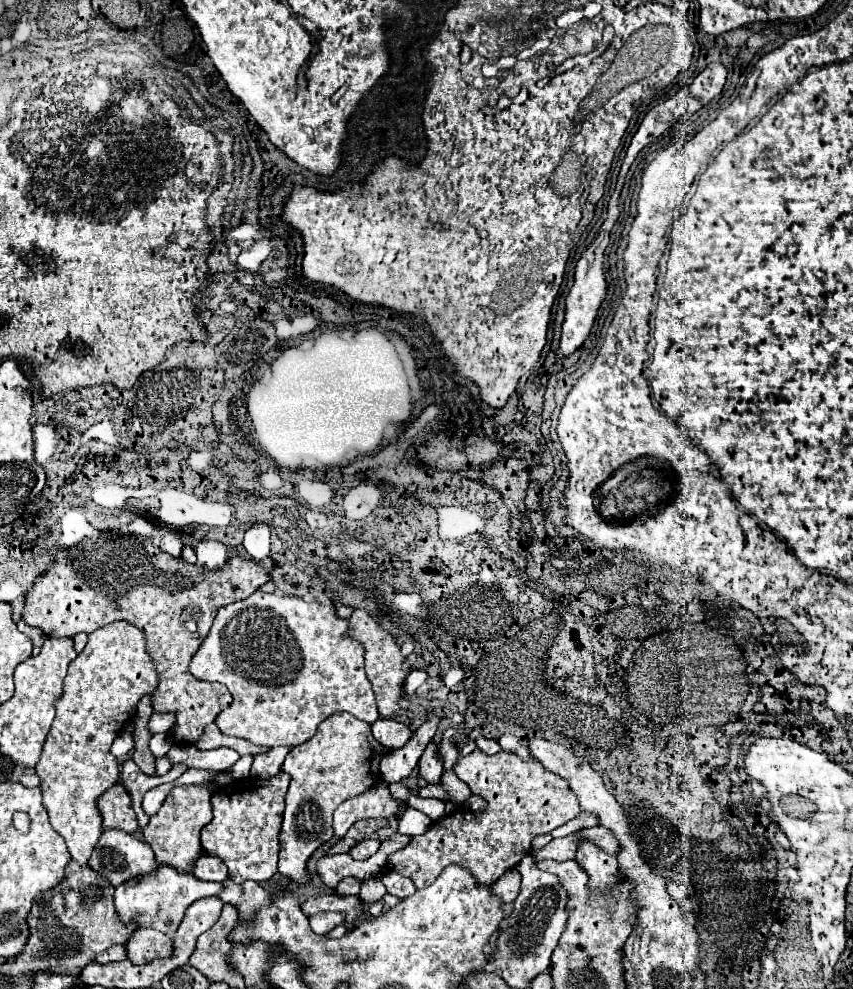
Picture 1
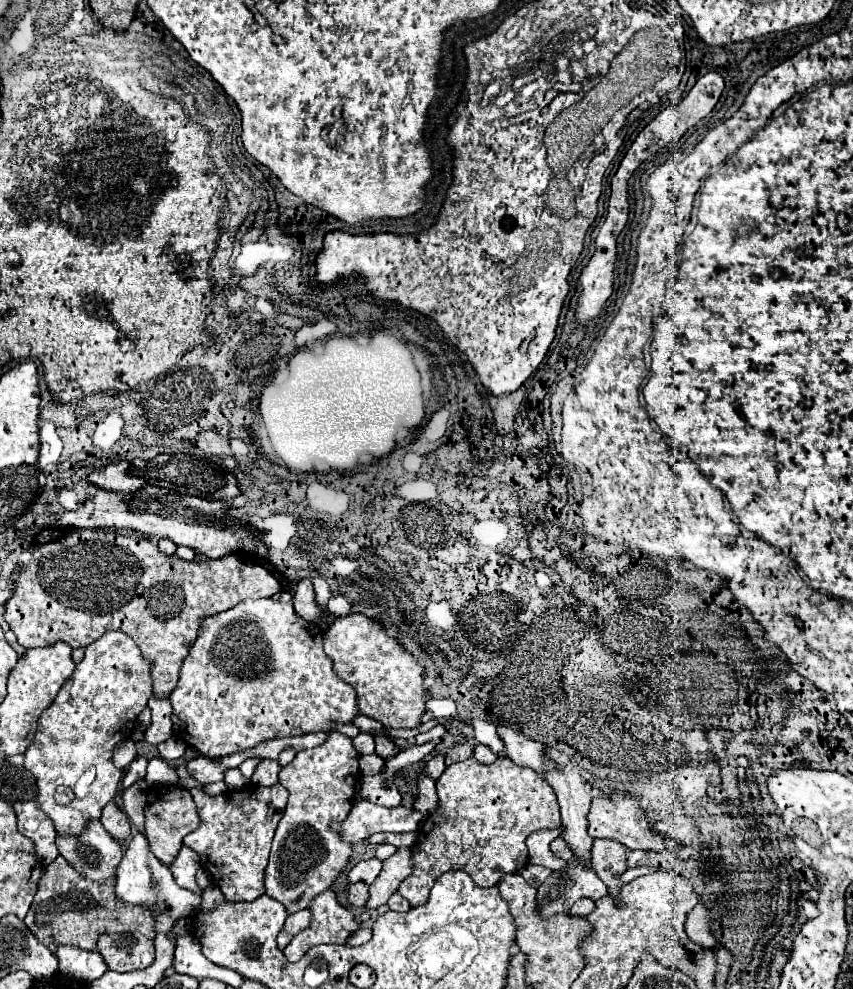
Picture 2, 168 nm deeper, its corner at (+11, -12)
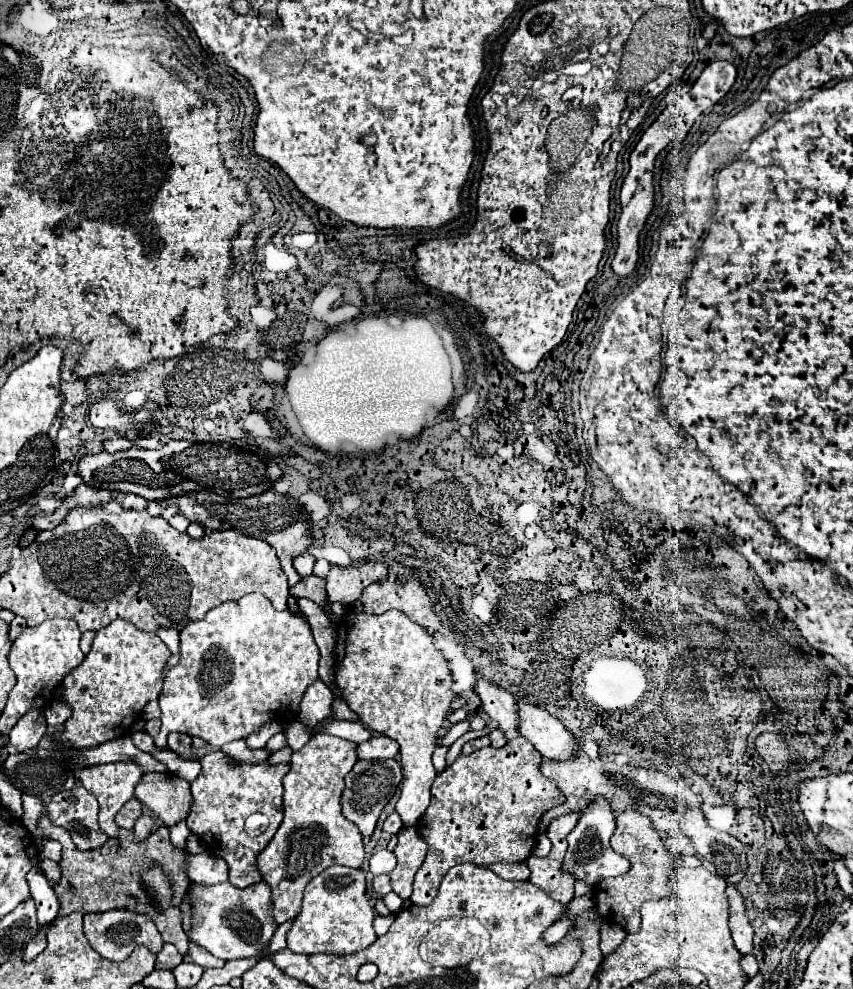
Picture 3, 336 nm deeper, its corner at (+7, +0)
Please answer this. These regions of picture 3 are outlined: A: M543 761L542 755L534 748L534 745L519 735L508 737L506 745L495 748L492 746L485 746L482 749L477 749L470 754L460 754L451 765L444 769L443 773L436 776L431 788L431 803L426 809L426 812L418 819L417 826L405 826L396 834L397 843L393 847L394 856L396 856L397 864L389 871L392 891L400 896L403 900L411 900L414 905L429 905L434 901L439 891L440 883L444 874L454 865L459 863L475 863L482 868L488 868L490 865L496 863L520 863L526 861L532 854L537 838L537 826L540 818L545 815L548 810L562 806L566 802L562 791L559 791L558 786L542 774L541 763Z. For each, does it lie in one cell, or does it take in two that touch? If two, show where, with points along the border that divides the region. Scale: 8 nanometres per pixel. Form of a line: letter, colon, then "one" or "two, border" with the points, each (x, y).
A: two, border (415, 826), (417, 833), (427, 845), (427, 850), (413, 877), (409, 898)

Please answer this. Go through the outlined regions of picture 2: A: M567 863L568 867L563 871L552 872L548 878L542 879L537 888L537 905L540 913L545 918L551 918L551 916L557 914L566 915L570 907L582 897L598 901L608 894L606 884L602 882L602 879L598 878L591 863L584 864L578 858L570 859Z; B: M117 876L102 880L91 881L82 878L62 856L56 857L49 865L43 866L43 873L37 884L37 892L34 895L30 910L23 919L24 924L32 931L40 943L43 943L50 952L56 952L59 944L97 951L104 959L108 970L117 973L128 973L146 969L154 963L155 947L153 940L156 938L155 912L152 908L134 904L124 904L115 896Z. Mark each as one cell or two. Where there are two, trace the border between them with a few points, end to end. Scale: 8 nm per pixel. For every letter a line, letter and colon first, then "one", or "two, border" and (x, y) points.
A: one
B: two, border (152, 940), (137, 930), (124, 932), (105, 931), (97, 937), (95, 942), (96, 949)

